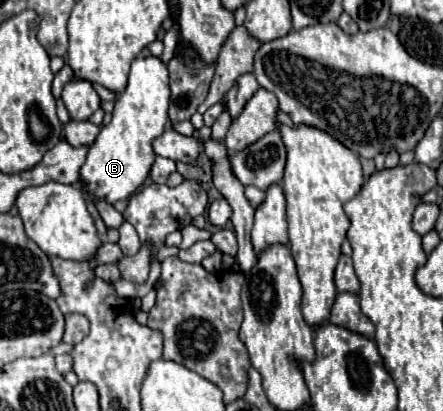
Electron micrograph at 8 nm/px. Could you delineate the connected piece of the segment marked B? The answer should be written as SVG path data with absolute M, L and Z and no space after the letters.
M154 55L136 57L132 61L128 85L114 101L112 121L102 127L100 135L88 149L86 163L80 169L80 185L94 195L94 201L106 199L108 203L116 203L118 199L132 197L132 193L142 187L156 159L152 141L162 135L168 121L168 103L170 85L166 63Z

